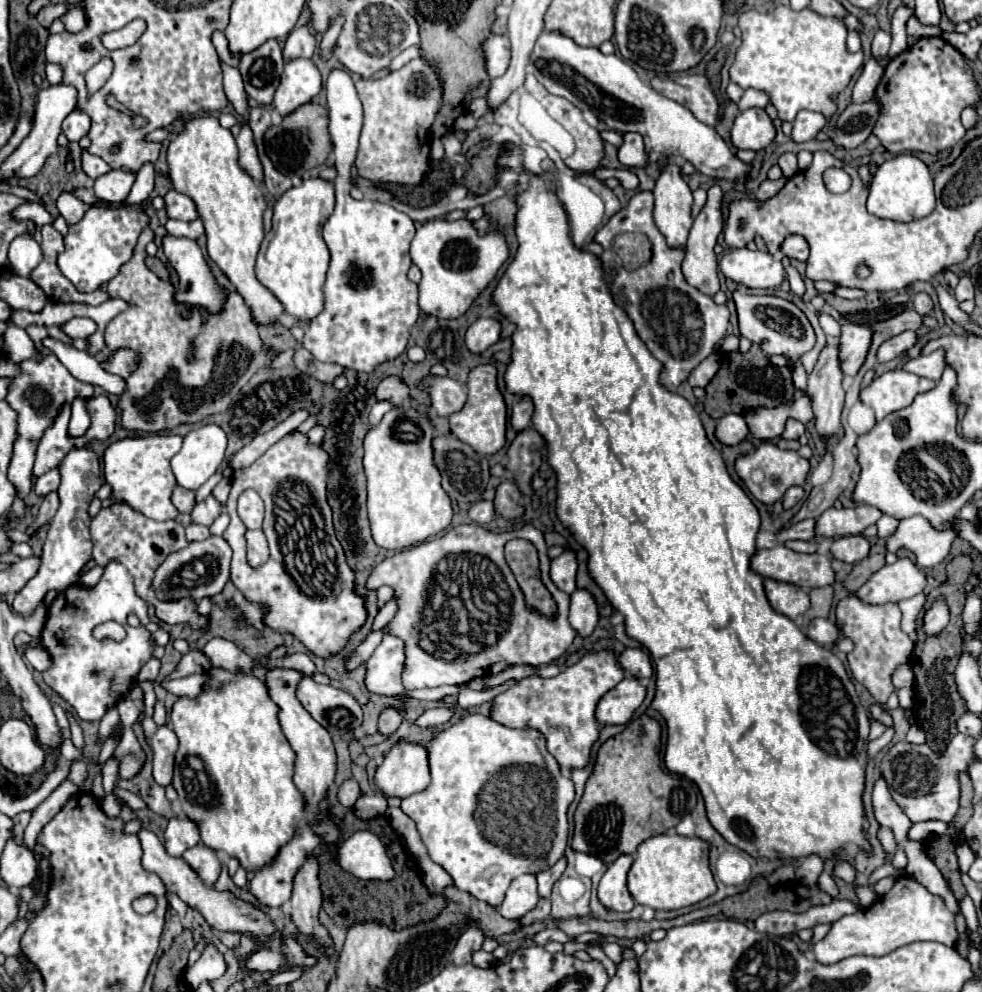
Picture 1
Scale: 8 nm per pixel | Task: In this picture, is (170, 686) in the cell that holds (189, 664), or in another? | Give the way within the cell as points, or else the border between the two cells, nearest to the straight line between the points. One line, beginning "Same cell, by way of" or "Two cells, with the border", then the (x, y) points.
Two cells, with the border (166, 680), (170, 681), (177, 678), (193, 676), (193, 674), (206, 673)

